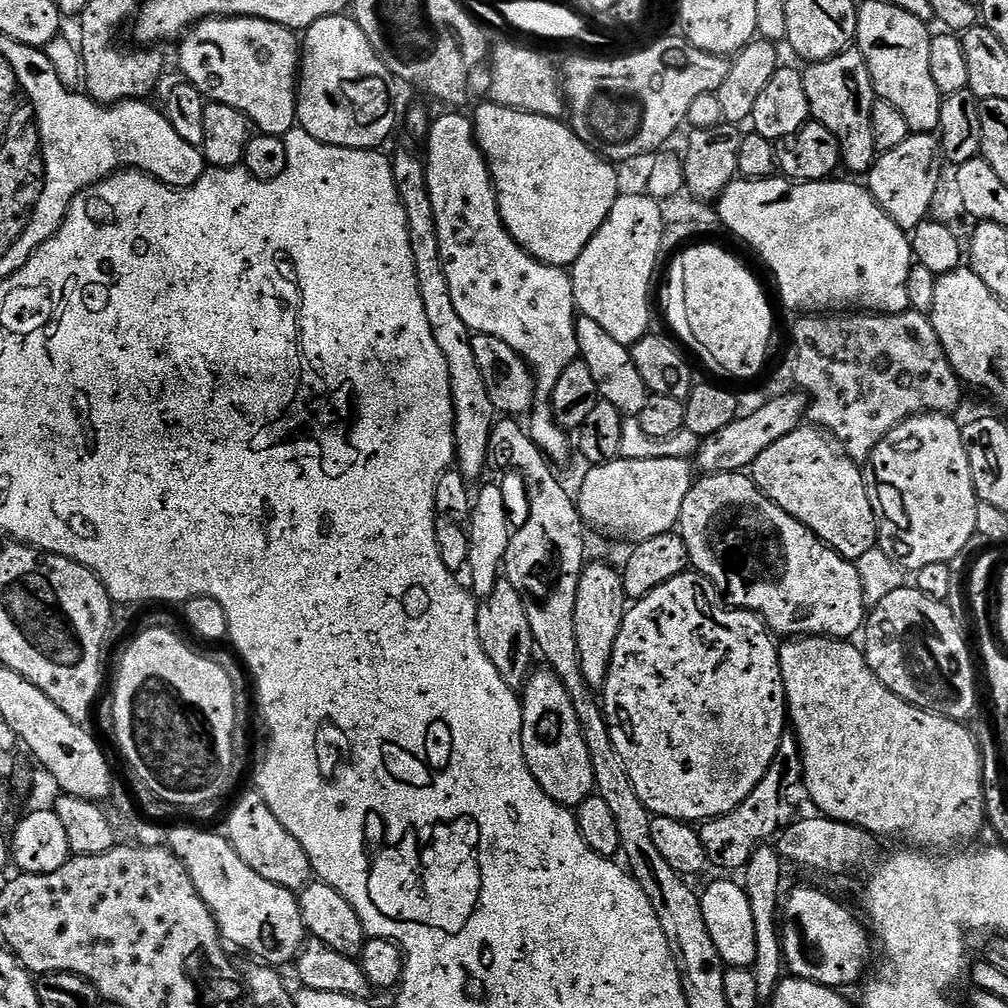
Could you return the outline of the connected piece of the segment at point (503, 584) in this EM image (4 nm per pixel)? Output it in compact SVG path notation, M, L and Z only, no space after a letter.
M501 578L496 589L488 597L479 601L476 617L478 618L478 638L482 642L482 650L498 666L498 674L506 682L506 686L520 690L528 683L533 671L532 659L537 659L536 639L530 630L528 617L529 605L524 597L514 590L514 586L506 578Z

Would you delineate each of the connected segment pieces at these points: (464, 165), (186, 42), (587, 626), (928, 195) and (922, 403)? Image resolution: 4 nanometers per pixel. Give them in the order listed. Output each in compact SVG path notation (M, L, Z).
M448 110L445 116L440 116L431 121L426 143L428 143L428 152L426 151L426 167L428 169L428 193L430 194L430 202L434 206L434 218L438 226L438 246L440 247L440 257L442 258L442 266L446 274L446 282L450 282L450 298L454 302L455 308L458 310L458 318L462 318L462 322L466 322L468 329L473 334L481 336L493 336L502 342L506 342L506 346L510 346L510 350L514 350L523 360L528 363L532 370L533 376L536 377L536 402L530 413L530 421L532 420L532 428L530 424L530 435L532 441L543 450L544 455L548 457L553 465L559 466L568 460L568 455L574 452L574 448L568 445L569 433L557 424L554 414L552 413L552 395L554 394L554 386L558 386L558 378L562 378L562 370L566 370L566 366L570 366L580 354L578 346L578 338L576 337L576 321L578 313L576 311L576 299L572 293L572 277L563 268L555 268L549 264L543 264L533 258L528 251L518 246L518 242L514 242L514 238L506 230L506 226L500 217L498 210L498 202L496 201L496 187L492 185L492 175L488 169L488 162L484 159L483 152L476 142L476 130L471 119L468 120L464 116L459 116L459 111Z
M226 16L201 20L179 41L183 79L214 104L249 112L263 135L283 137L298 124L296 71L302 44L297 33L253 16Z
M585 563L584 573L578 582L578 598L574 606L574 626L578 634L578 658L580 672L589 688L603 689L608 678L615 643L622 630L624 613L630 601L624 594L624 578L608 564Z
M932 134L909 135L902 146L877 155L876 164L866 174L866 187L878 206L900 228L914 230L929 219L936 191L940 188L940 175L946 169L944 150Z
M909 310L901 312L898 316L886 316L883 314L852 314L849 316L844 314L808 314L797 320L800 321L792 328L792 344L796 347L796 353L794 353L796 362L796 388L803 395L807 396L810 401L810 407L806 413L807 419L817 429L827 433L839 445L843 455L847 456L848 459L857 462L867 461L878 446L878 442L882 442L882 438L886 438L889 432L895 430L898 425L904 423L905 420L909 420L912 416L918 416L925 412L952 414L955 413L955 408L959 406L962 381L957 376L955 370L952 369L952 364L946 358L946 350L934 330L931 319L925 313Z

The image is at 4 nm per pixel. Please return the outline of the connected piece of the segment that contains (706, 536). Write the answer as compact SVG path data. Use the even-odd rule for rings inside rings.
M721 472L697 479L682 503L678 534L686 542L691 567L708 579L734 608L755 612L777 637L827 636L848 640L866 624L862 580L853 561L819 540L802 522L765 496L751 475Z

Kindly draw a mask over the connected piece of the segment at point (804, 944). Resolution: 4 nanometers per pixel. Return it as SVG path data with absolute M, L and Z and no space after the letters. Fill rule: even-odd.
M796 888L789 896L787 893L782 904L782 943L787 971L802 980L837 990L863 981L872 952L874 956L874 944L869 929L861 924L846 905L816 888Z

